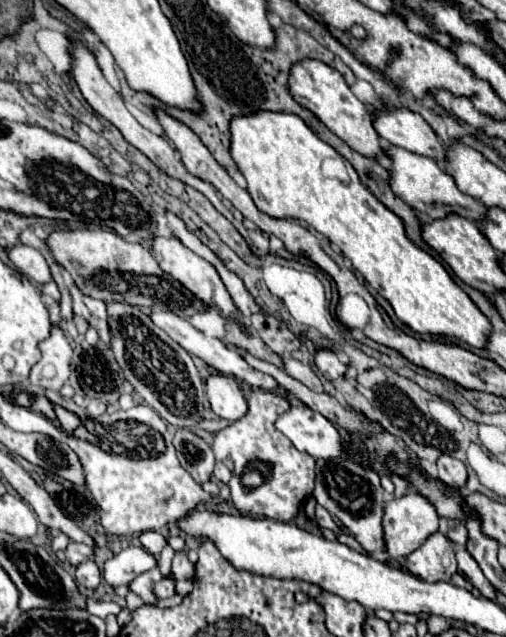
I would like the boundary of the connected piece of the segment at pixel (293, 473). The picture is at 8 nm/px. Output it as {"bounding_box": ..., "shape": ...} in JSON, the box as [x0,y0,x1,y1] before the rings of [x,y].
{"bounding_box":[212,390,316,522],"shape":[[[250,390],[248,412],[238,418],[238,422],[230,422],[224,430],[216,432],[212,450],[216,460],[232,470],[232,480],[228,482],[230,498],[242,514],[288,522],[298,516],[304,498],[314,490],[316,460],[306,452],[298,452],[294,444],[276,430],[274,422],[282,410],[290,410],[290,402],[284,396],[270,390]]]}

